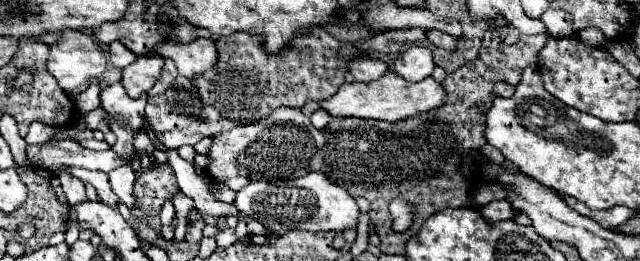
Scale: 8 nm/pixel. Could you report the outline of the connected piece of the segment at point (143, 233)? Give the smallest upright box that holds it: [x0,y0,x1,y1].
[133,164,177,244]

